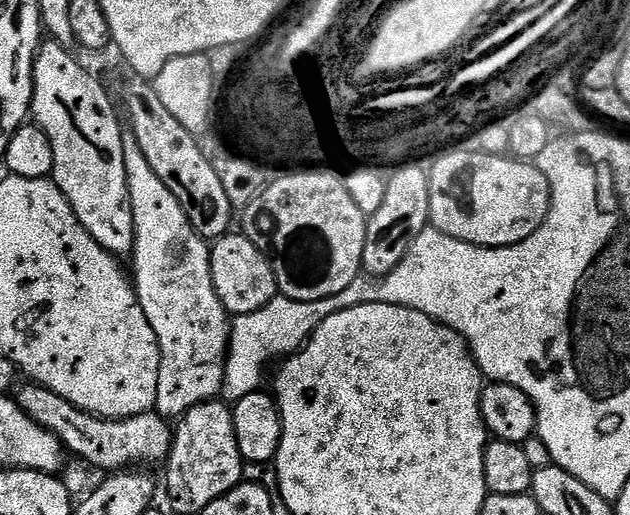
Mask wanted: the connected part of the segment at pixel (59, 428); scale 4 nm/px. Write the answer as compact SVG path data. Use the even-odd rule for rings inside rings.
M25 384L17 387L16 401L19 408L36 424L51 430L71 455L79 454L83 463L91 462L105 472L126 472L131 468L150 468L153 462L165 463L174 445L172 426L157 412L131 418L98 418L76 408L47 386ZM71 450L71 451L70 451ZM86 461L86 462L85 462Z

